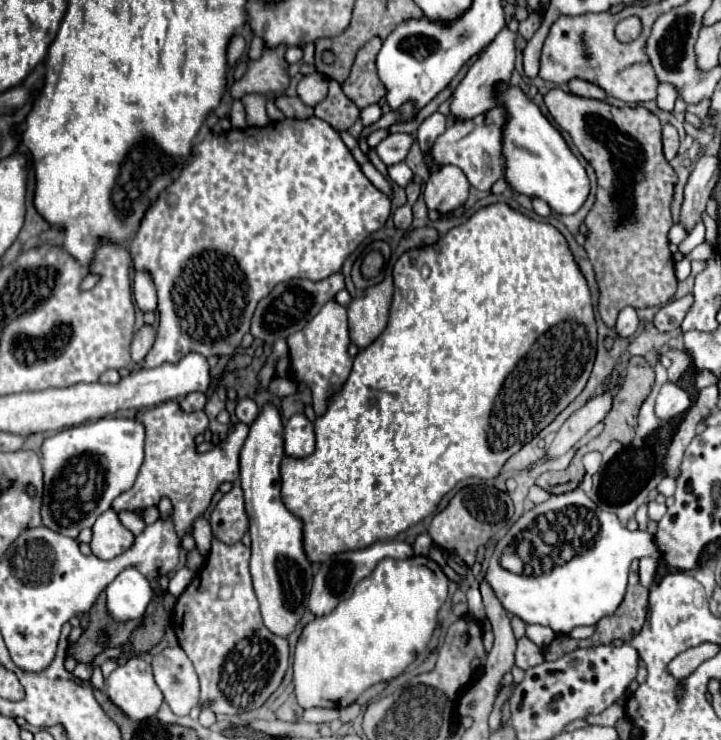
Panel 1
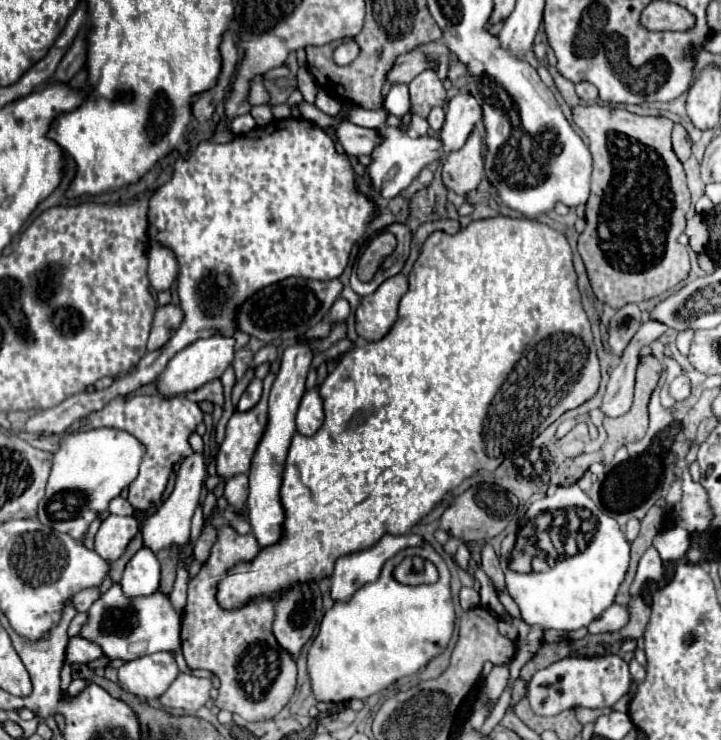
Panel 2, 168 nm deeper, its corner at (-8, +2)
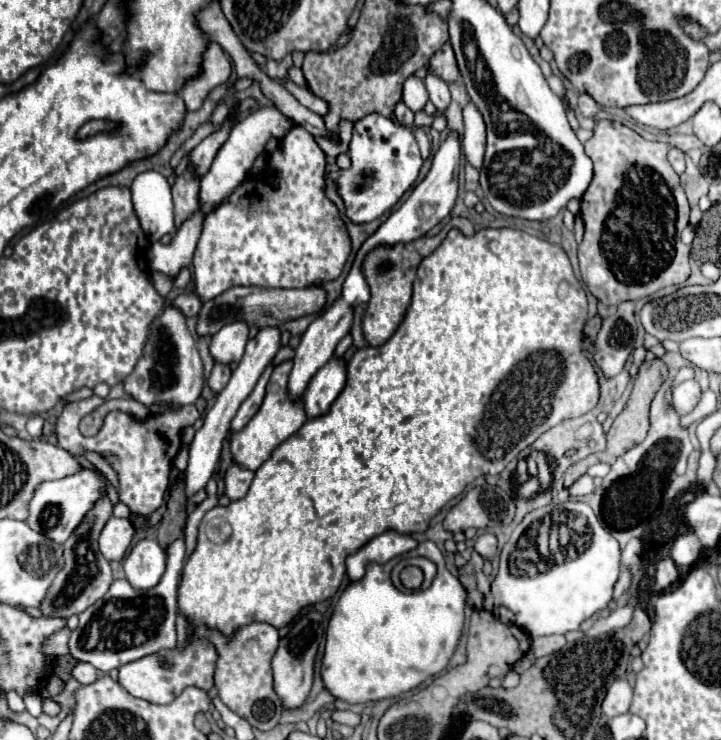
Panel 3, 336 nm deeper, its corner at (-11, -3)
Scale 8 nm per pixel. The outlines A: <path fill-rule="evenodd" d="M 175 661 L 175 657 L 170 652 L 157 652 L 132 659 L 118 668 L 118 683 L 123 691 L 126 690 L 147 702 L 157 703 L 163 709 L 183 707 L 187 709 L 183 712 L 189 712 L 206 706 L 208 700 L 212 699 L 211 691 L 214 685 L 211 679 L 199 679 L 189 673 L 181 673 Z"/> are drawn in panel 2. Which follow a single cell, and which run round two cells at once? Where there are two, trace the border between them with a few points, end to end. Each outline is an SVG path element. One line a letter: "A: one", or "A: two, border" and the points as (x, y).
A: two, border (180, 672), (157, 698), (157, 702)

